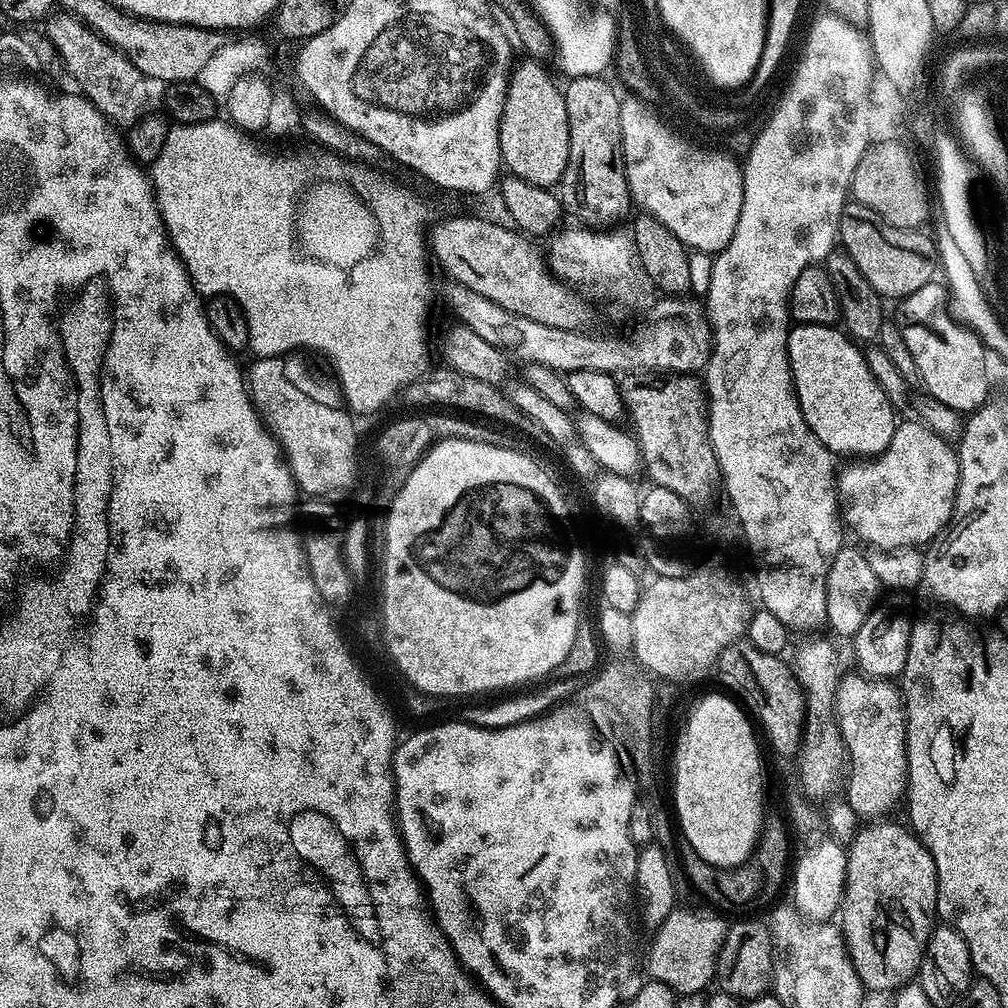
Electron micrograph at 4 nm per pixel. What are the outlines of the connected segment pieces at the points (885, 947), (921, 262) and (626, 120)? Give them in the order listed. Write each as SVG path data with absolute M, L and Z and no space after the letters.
M876 818L871 822L861 823L856 829L856 837L846 848L848 853L848 878L846 881L846 895L842 901L842 917L844 916L842 931L852 957L852 965L860 975L860 983L864 985L865 989L874 991L893 991L909 983L919 973L920 963L924 957L924 951L928 945L928 939L934 927L934 917L936 916L936 867L934 866L934 858L926 850L926 846L921 840L916 837L916 833L912 831L911 827L905 826L903 823L901 823L902 825L895 824L894 821L888 819L892 818Z
M855 202L845 204L842 210L838 240L866 282L889 301L899 302L914 290L922 290L922 286L933 283L932 275L938 272L936 243L927 231L890 226L874 210Z
M625 97L619 113L623 162L633 203L662 222L686 248L720 252L737 230L744 201L744 173L739 161L723 151L710 152L686 142L638 97Z

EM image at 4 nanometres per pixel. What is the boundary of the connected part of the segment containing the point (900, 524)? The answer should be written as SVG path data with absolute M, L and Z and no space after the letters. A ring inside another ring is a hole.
M915 418L905 419L903 422L897 423L896 433L894 438L890 438L890 446L886 446L886 450L869 455L867 458L856 458L848 465L841 467L838 472L836 481L836 494L838 497L838 512L842 517L843 523L857 536L860 540L865 540L869 544L869 549L872 550L894 550L895 548L920 548L933 543L947 529L952 519L952 507L956 501L956 487L958 486L958 478L960 477L960 457L957 449L952 448L945 437L940 436L932 428L928 427L927 423L914 420Z

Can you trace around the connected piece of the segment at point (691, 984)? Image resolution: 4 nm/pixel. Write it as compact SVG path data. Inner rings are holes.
M677 907L655 929L648 948L648 976L671 988L673 992L704 992L716 975L716 959L722 950L730 924L715 911L691 912Z

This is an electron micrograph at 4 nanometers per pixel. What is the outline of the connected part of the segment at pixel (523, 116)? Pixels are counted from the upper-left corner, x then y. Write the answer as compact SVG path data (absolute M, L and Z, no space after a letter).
M524 60L511 69L508 78L508 89L502 106L500 119L500 159L503 167L511 175L526 178L534 186L555 189L564 177L568 151L570 150L570 130L566 118L566 102L561 85L536 60Z

